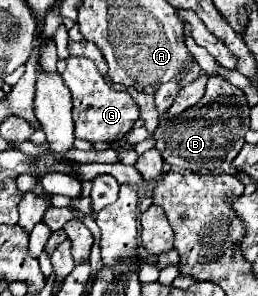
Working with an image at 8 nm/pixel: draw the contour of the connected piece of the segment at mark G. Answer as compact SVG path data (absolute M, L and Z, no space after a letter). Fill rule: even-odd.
M67 57L67 69L63 73L63 81L73 97L73 121L75 121L75 137L91 143L103 141L111 143L127 135L133 123L139 119L139 107L131 99L127 91L115 91L101 77L93 61L81 57Z

